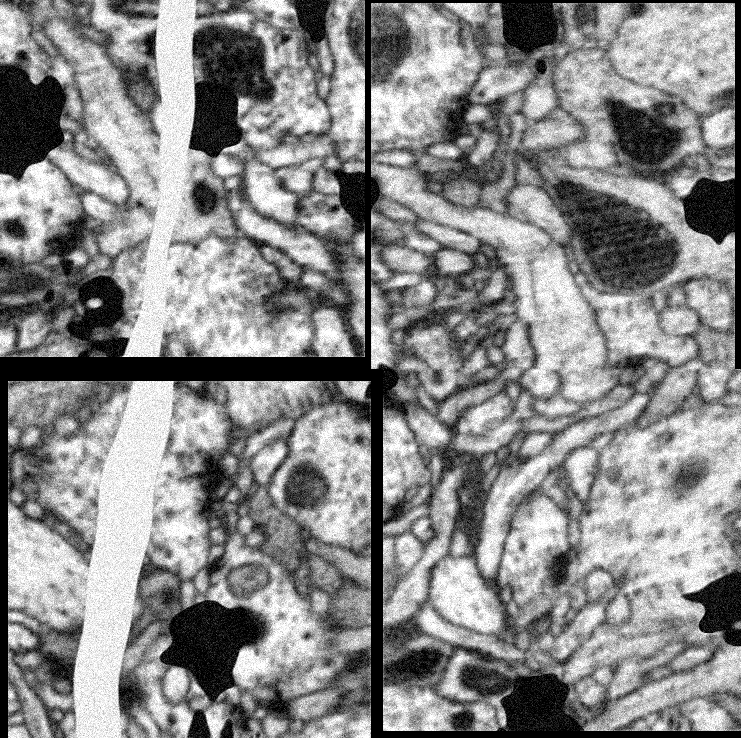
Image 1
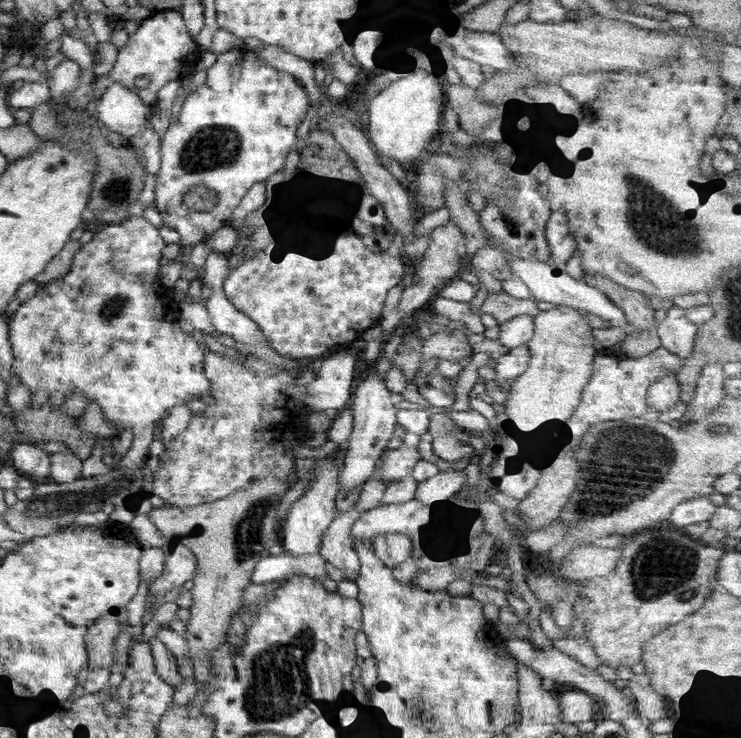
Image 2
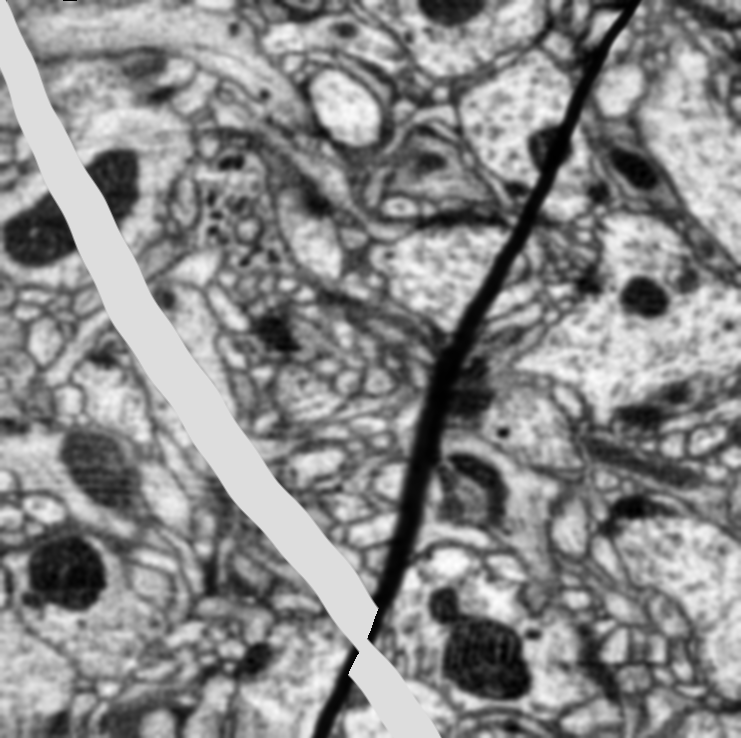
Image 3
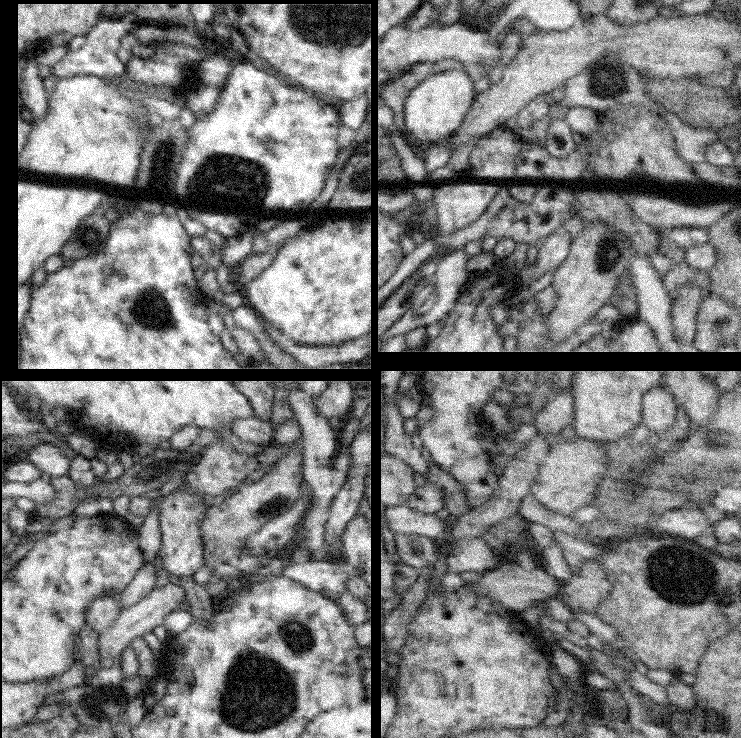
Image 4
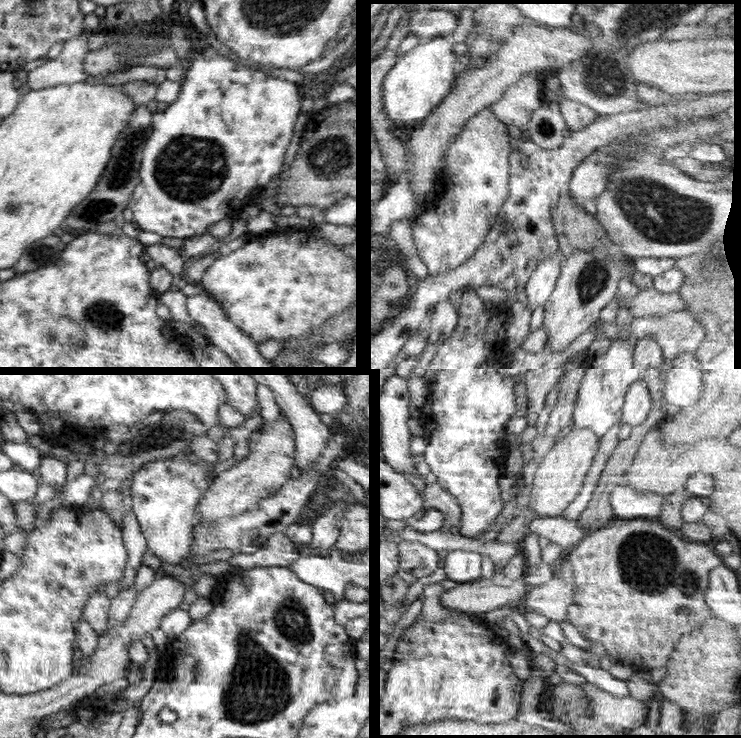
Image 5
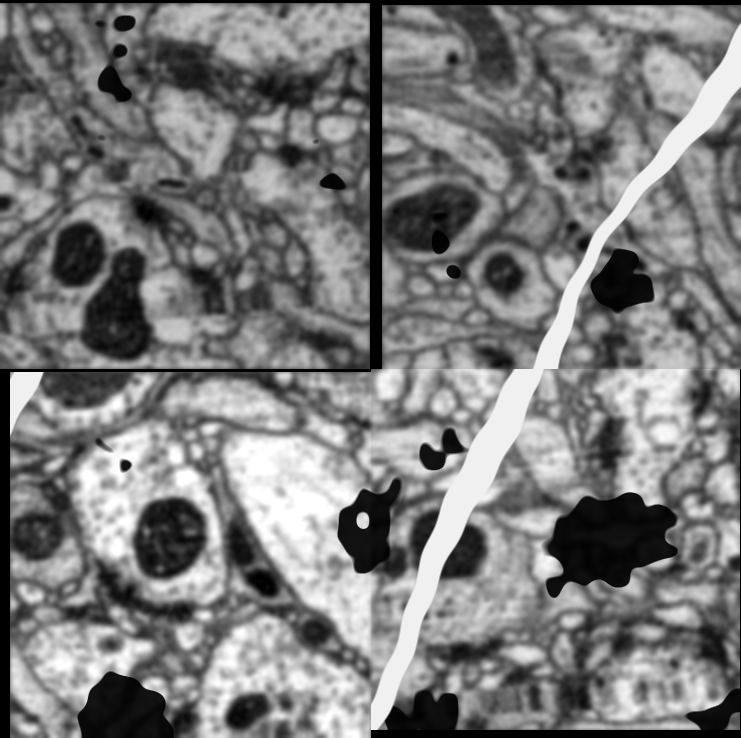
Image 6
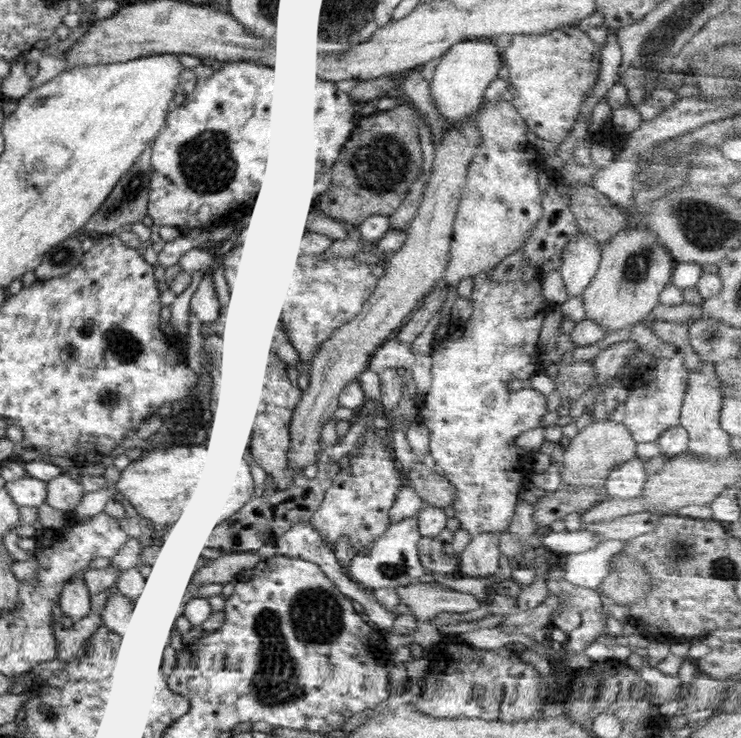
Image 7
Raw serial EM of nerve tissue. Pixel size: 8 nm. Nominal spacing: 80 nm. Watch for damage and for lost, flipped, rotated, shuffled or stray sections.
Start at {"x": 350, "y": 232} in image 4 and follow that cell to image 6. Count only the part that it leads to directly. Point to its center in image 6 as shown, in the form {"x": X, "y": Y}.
{"x": 88, "y": 663}

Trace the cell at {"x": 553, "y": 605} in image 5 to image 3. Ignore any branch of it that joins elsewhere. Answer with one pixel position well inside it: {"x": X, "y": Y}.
{"x": 151, "y": 584}

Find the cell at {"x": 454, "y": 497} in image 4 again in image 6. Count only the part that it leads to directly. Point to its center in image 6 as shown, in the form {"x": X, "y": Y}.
{"x": 690, "y": 476}

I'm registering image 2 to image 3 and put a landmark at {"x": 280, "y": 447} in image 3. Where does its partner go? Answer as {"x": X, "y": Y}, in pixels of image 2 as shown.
{"x": 479, "y": 433}

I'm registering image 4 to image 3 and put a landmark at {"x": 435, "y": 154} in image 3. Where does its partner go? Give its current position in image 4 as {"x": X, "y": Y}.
{"x": 356, "y": 175}

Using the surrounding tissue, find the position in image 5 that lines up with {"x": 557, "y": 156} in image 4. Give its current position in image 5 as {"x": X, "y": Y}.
{"x": 543, "y": 151}

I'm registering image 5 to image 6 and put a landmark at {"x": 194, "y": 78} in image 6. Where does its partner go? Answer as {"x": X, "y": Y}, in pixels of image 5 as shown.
{"x": 167, "y": 439}

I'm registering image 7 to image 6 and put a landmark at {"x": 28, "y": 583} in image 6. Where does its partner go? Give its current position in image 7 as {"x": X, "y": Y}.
{"x": 380, "y": 215}

